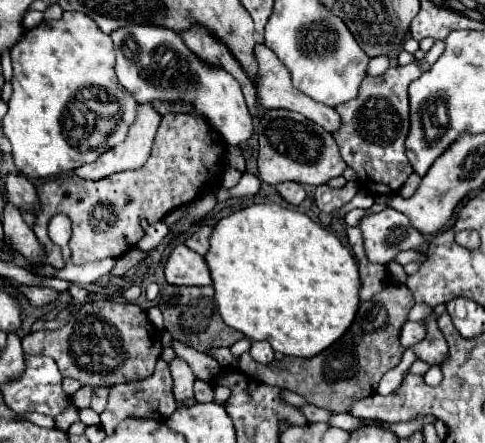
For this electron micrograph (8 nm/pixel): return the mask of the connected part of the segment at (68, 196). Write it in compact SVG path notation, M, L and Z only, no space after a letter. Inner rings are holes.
M168 113L162 117L162 123L158 127L152 151L144 167L134 169L134 171L120 171L110 177L98 179L98 181L84 181L78 175L68 175L68 177L56 177L50 179L42 185L36 187L38 193L38 211L36 211L36 221L34 221L34 235L44 247L44 265L50 265L54 269L62 269L62 251L58 245L54 245L48 237L48 221L56 213L68 215L72 221L72 237L70 237L70 249L72 249L72 263L90 263L90 261L100 261L106 257L122 257L126 251L136 247L136 243L142 239L144 229L142 229L142 219L152 219L152 223L162 221L168 213L174 209L192 203L200 193L204 195L208 189L214 189L220 185L220 171L226 155L226 141L222 139L220 133L216 133L210 123L196 113Z

